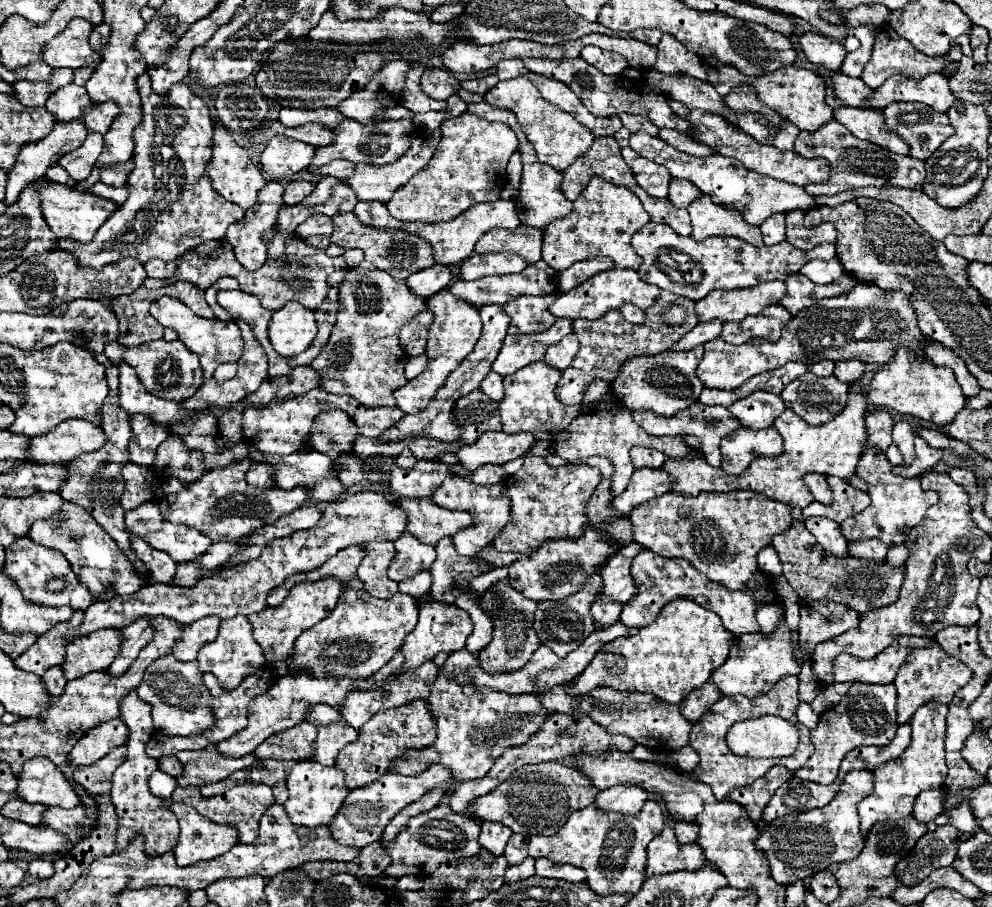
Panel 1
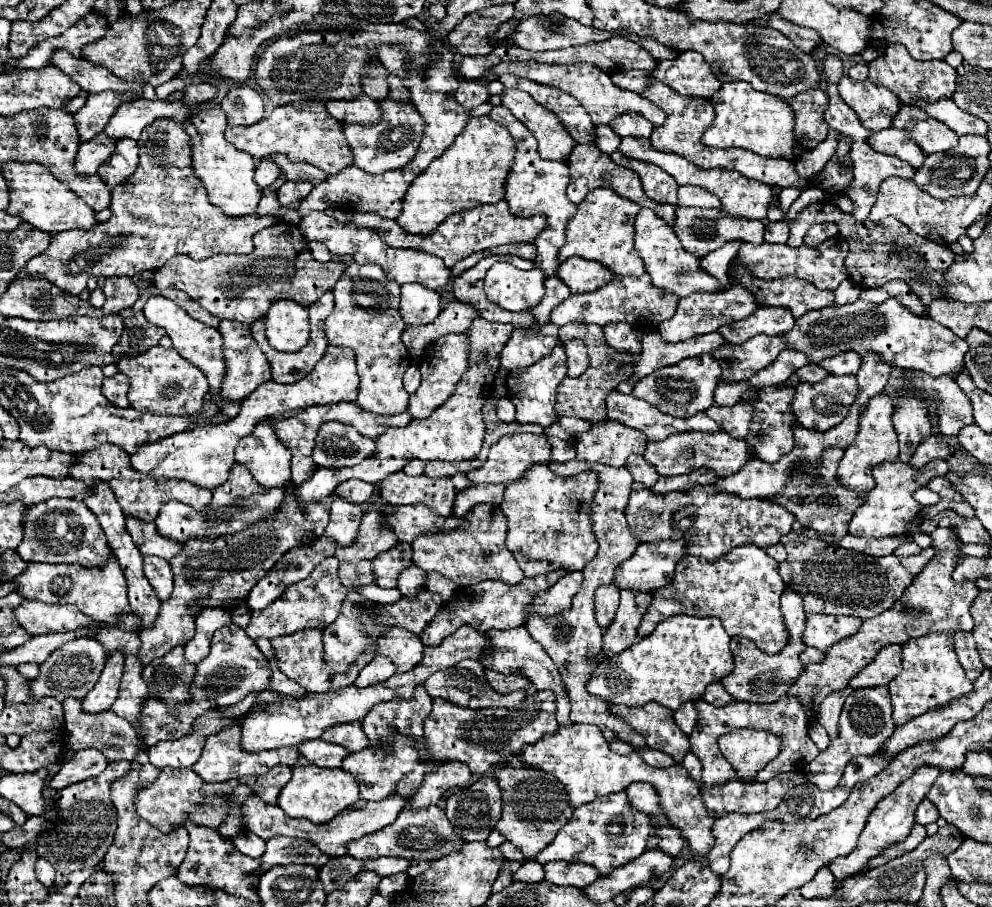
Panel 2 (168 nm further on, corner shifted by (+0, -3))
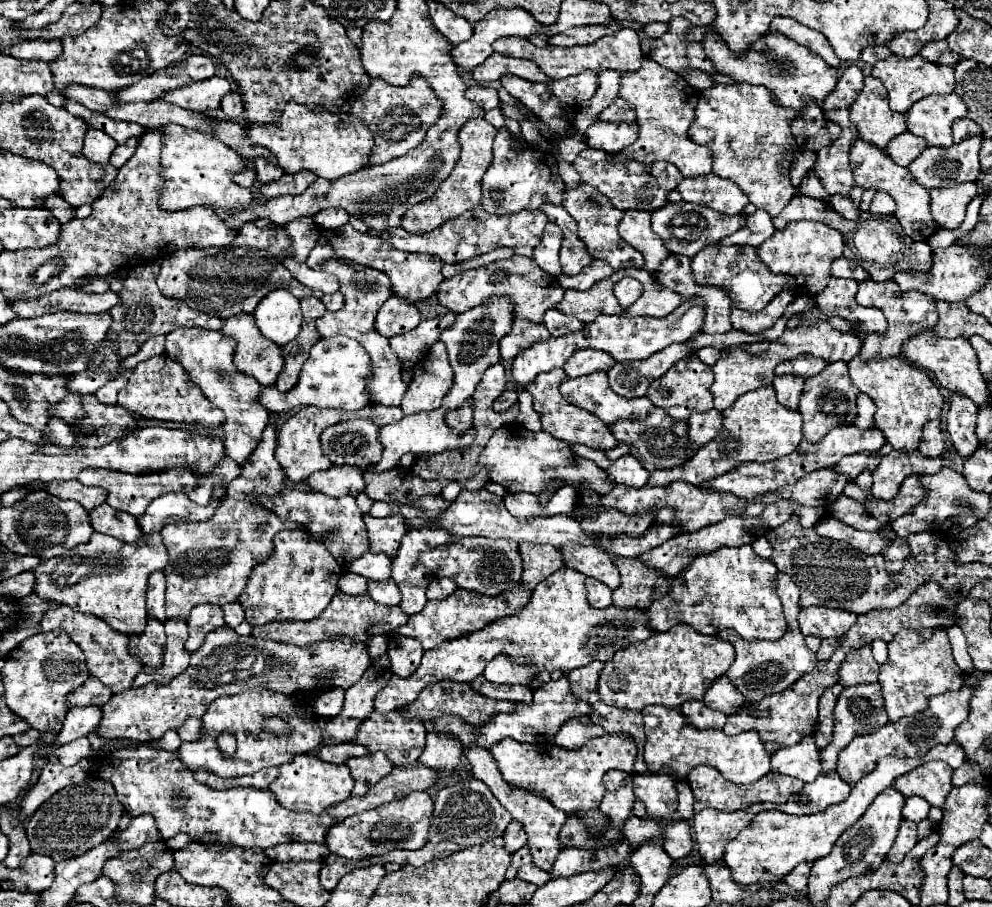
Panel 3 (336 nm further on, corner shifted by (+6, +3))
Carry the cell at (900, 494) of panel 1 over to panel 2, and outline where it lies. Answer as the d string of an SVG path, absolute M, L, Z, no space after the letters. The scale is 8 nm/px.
M937 459L927 463L921 469L913 469L907 463L879 463L873 467L875 487L867 493L867 501L853 513L853 519L849 523L849 533L855 537L899 537L907 533L909 523L915 523L921 515L921 505L913 499L913 493L929 483L935 475L947 475L947 463L943 459Z

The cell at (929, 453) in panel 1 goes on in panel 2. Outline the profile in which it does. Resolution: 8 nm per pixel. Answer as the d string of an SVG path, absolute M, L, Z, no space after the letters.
M931 435L929 439L925 439L925 441L919 443L919 447L917 447L917 451L913 453L909 465L917 469L917 467L923 467L925 463L929 463L931 459L945 459L947 455L949 455L947 443L945 443L941 437Z

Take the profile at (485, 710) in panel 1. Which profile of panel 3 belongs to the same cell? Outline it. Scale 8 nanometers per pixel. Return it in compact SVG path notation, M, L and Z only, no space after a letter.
M561 677L557 681L549 681L543 687L535 689L531 705L517 705L515 713L511 713L511 715L499 713L491 719L491 723L487 723L483 727L467 725L465 721L459 721L459 717L439 717L439 719L431 721L431 725L435 729L447 729L451 735L457 735L461 745L483 745L483 749L489 749L491 745L499 743L505 737L511 737L519 743L551 743L565 721L585 717L585 715L589 715L589 711L591 711L591 707L587 705L587 701L573 695L567 677Z

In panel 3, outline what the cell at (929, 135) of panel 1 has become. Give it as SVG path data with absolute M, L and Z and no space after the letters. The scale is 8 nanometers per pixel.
M931 95L917 101L905 115L911 133L927 139L927 145L949 147L953 145L951 125L957 119L967 117L965 101L957 95Z

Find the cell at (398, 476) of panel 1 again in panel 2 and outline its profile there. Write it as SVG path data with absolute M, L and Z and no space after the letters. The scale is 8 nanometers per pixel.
M397 471L381 481L381 497L391 505L413 505L423 503L431 507L437 515L449 517L453 513L455 485L451 477L409 477Z

